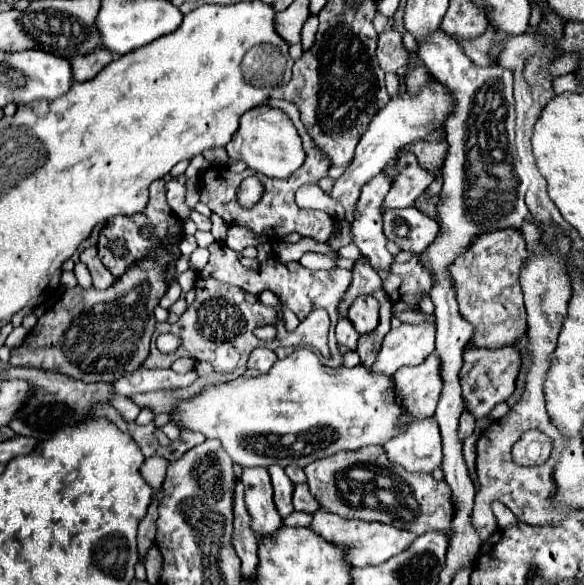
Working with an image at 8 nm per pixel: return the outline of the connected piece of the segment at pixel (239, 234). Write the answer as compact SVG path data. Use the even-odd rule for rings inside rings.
M232 226L228 230L228 238L226 238L226 246L232 248L234 252L242 252L246 246L258 246L264 244L264 238L256 238L256 234L252 234L252 230L244 230L240 226Z

